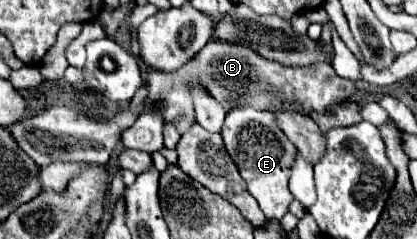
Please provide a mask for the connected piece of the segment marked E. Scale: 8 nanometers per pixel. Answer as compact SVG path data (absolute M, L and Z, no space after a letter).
M249 106L233 108L225 118L221 136L225 140L227 152L237 164L241 178L247 182L247 188L251 196L259 202L263 214L269 220L281 220L287 214L287 208L293 200L287 182L295 160L295 146L275 124L275 116L271 112L259 112Z

